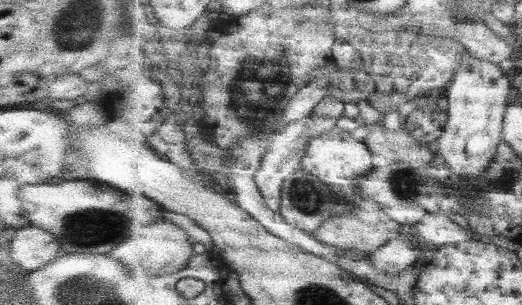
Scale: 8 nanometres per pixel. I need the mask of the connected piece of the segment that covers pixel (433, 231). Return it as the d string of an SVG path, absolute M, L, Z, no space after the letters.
M438 213L426 215L415 224L415 227L420 238L436 247L452 243L480 241L480 235L470 235L460 224L452 222L452 218L448 215Z

